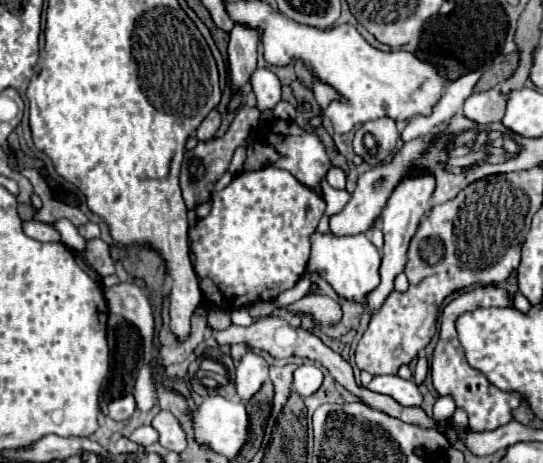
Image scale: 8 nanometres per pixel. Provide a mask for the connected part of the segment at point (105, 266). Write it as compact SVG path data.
M99 238L87 240L83 256L89 262L89 266L97 270L99 276L113 274L113 260L109 256L109 246L103 240L99 240Z

